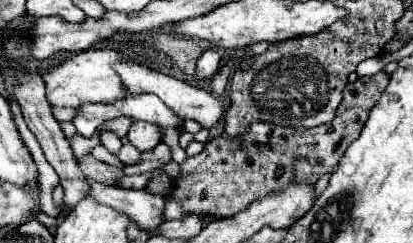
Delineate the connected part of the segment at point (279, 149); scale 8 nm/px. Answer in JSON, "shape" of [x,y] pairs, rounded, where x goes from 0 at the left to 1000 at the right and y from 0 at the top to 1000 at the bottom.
{"shape":[[[920,292],[901,317],[872,317],[862,342],[843,342],[814,481],[789,514],[717,539],[654,506],[615,506],[605,514],[605,539],[586,588],[557,588],[547,564],[513,572],[499,588],[489,630],[455,646],[436,679],[436,712],[412,778],[412,811],[455,877],[562,893],[596,860],[615,819],[692,770],[692,753],[712,737],[712,646],[736,646],[746,671],[755,671],[765,761],[780,720],[814,704],[823,646],[833,638],[838,605],[872,556],[891,465],[915,424],[925,374],[939,350],[939,325],[944,309]]]}

